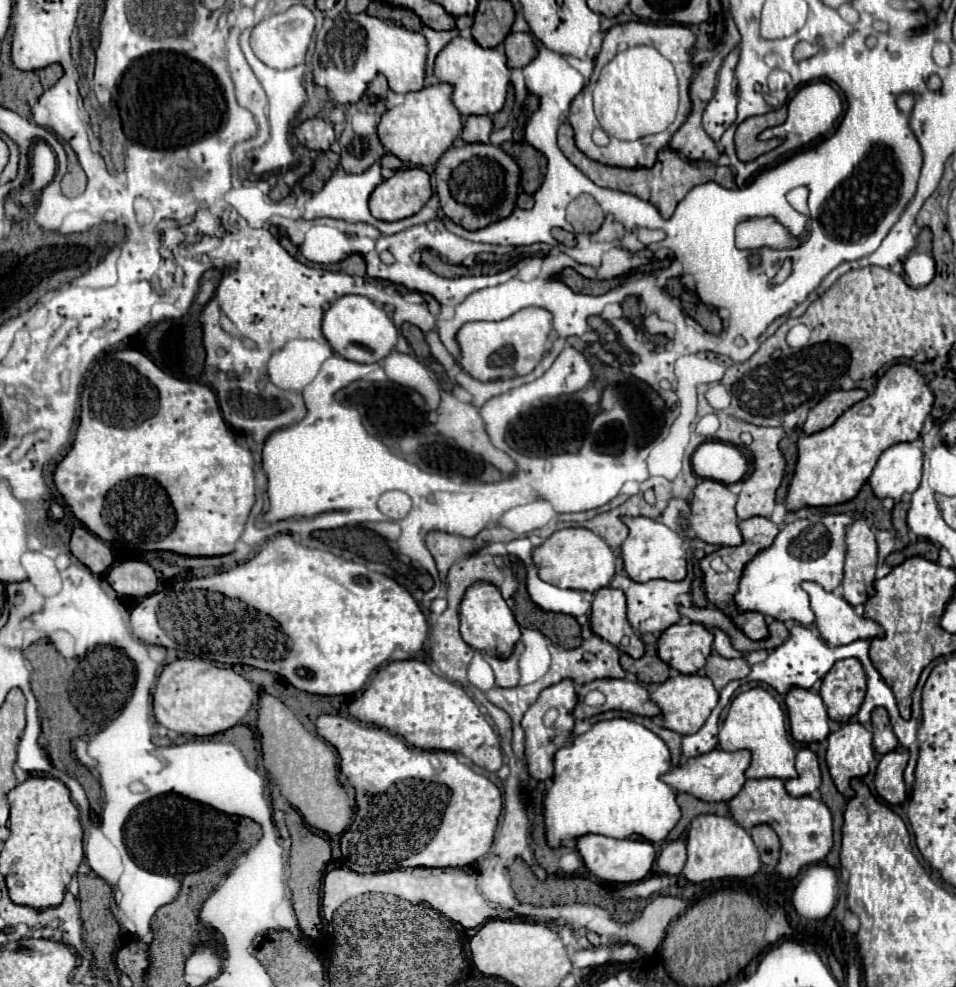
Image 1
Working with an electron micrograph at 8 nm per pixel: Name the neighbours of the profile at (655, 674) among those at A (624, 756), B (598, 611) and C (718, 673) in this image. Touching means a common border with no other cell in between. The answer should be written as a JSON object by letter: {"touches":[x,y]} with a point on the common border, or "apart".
{"A":"apart","B":{"touches":[643,647]},"C":"apart"}

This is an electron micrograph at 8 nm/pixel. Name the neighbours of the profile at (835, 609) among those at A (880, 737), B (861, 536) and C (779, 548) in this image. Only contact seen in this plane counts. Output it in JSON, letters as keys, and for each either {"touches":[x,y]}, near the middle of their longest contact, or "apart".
{"A":"apart","B":{"touches":[846,599]},"C":{"touches":[807,594]}}

